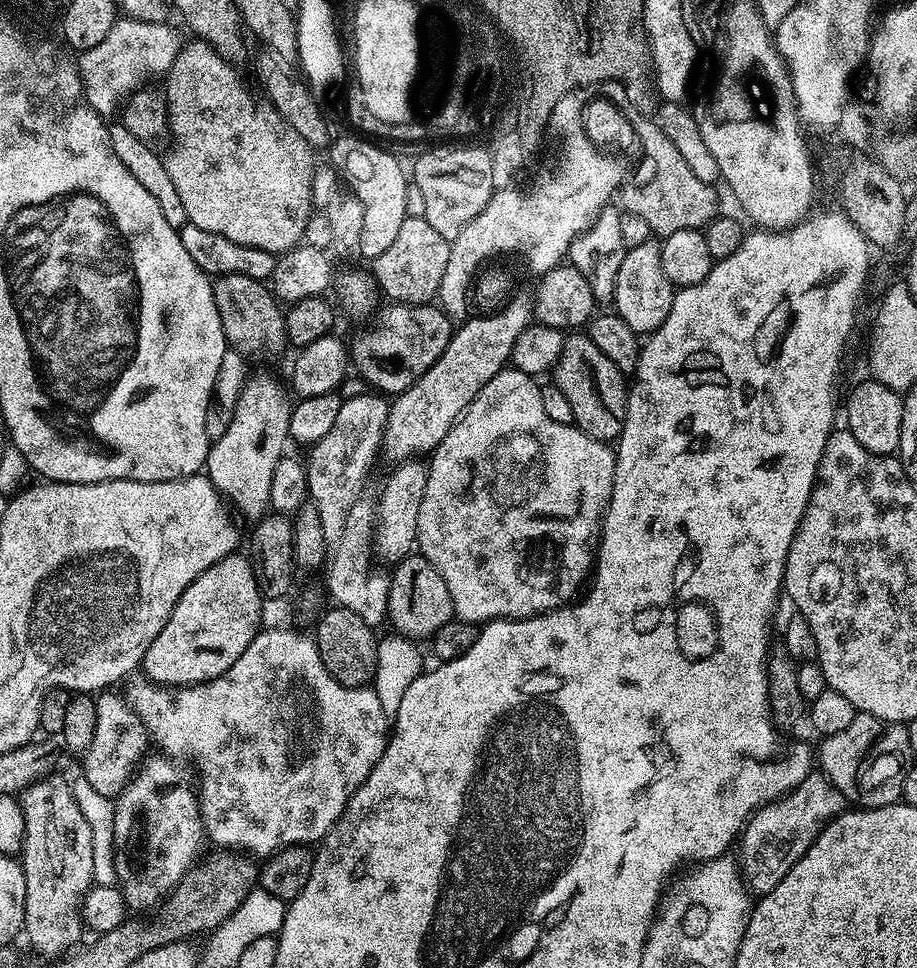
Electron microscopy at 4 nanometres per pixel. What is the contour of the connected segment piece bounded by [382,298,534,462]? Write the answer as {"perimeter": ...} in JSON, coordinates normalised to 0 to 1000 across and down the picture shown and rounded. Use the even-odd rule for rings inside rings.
{"perimeter":[[[568,308],[545,330],[530,325],[505,332],[494,342],[478,374],[473,374],[473,378],[469,378],[456,395],[426,414],[419,445],[418,470],[424,471],[427,477],[435,477],[455,469],[470,468],[472,463],[477,463],[482,452],[491,448],[495,436],[506,427],[508,419],[517,415],[521,403],[526,403],[526,399],[530,399],[530,395],[534,395],[534,390],[539,390],[539,386],[546,384],[557,373],[561,353],[581,331],[581,315],[574,308]]]}

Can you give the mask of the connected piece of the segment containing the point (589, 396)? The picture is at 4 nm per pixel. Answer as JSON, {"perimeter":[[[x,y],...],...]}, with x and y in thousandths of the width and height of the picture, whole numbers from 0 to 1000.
{"perimeter":[[[624,345],[616,350],[611,373],[607,374],[604,381],[604,396],[609,399],[609,403],[613,403],[613,407],[617,407],[617,411],[626,424],[624,437],[629,442],[635,443],[640,450],[647,450],[649,455],[675,456],[678,440],[683,436],[683,419],[685,418],[687,397],[682,385],[676,384],[674,378],[670,378],[670,374],[665,374],[665,370],[661,370],[661,366],[656,366],[656,362],[652,362],[652,357],[648,357],[648,353],[641,346]]]}

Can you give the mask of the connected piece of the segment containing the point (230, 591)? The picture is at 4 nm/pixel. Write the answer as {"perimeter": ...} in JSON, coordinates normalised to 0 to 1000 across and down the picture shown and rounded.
{"perimeter":[[[254,572],[233,581],[229,589],[216,593],[207,605],[194,618],[194,626],[185,634],[181,647],[172,654],[172,659],[164,663],[155,683],[155,694],[160,701],[171,709],[181,711],[204,711],[206,707],[222,707],[226,702],[232,702],[242,697],[273,667],[273,663],[285,652],[284,624],[286,617],[284,606],[279,600],[279,589],[269,573]]]}

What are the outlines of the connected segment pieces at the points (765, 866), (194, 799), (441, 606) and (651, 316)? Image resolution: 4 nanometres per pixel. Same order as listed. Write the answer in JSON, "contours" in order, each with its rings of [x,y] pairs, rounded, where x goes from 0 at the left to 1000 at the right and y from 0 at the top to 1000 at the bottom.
{"contours":[[[[890,795],[882,798],[865,818],[858,818],[853,825],[828,835],[805,865],[805,896],[811,916],[824,928],[840,924],[840,919],[862,903],[866,890],[879,882],[900,851],[921,835],[920,821]]],[[[170,779],[167,785],[158,784],[155,791],[149,792],[144,806],[124,826],[124,899],[126,913],[135,926],[136,935],[140,936],[170,933],[173,935],[196,909],[209,900],[219,887],[218,875],[225,872],[222,845],[218,840],[215,815],[204,814],[203,811],[188,806],[192,798],[183,788],[184,782],[179,779]]],[[[450,572],[442,574],[431,584],[423,604],[423,637],[435,656],[446,659],[471,657],[480,653],[489,644],[494,644],[495,633],[491,610],[486,610],[486,601],[482,601],[482,593],[473,589],[463,574]]],[[[710,246],[701,250],[700,254],[691,254],[682,259],[678,275],[674,275],[674,287],[670,291],[666,313],[672,314],[672,318],[670,317],[671,325],[676,326],[678,333],[683,333],[683,337],[687,337],[687,341],[691,341],[696,345],[709,345],[713,341],[718,341],[718,337],[722,337],[722,333],[726,333],[726,324],[731,324],[734,305],[735,294],[728,290],[722,279],[720,252],[714,247]]]]}

